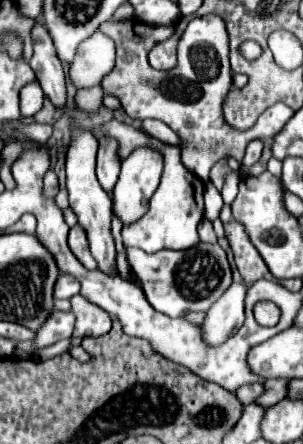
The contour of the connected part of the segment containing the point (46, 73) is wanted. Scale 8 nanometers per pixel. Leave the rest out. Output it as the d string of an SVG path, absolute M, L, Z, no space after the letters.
M36 22L32 38L34 38L34 56L30 58L30 68L36 72L36 78L44 94L52 100L52 104L56 108L64 108L66 106L64 70L56 56L56 50L52 48L52 38L48 36L44 24Z

